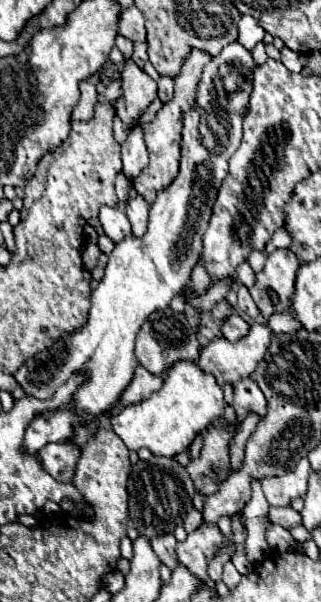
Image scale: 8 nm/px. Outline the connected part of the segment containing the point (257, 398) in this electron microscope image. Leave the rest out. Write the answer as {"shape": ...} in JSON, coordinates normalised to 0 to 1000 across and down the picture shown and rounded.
{"shape":[[[748,630],[735,640],[729,640],[729,679],[735,679],[735,689],[741,689],[741,699],[785,679],[798,683],[804,689],[822,689],[829,686],[829,663],[810,650],[810,643],[779,630]]]}

